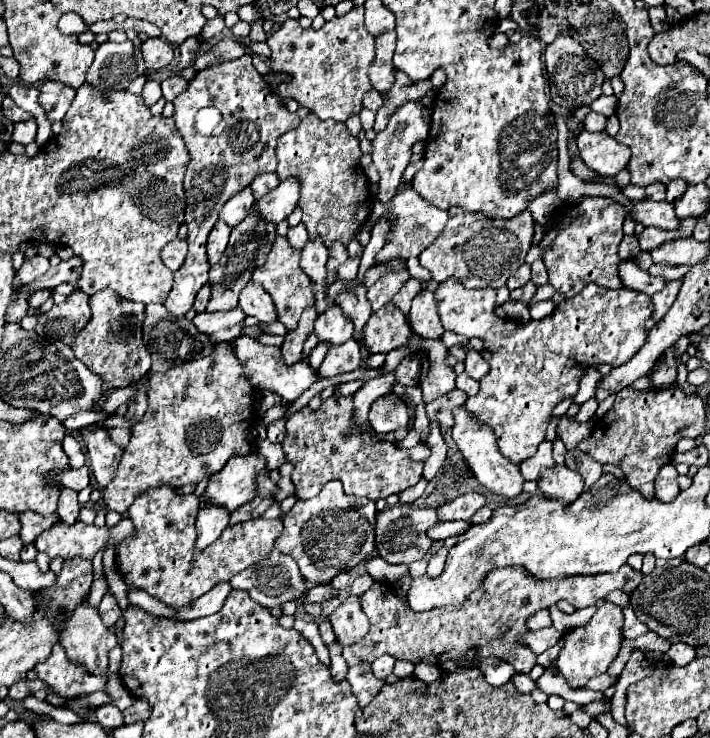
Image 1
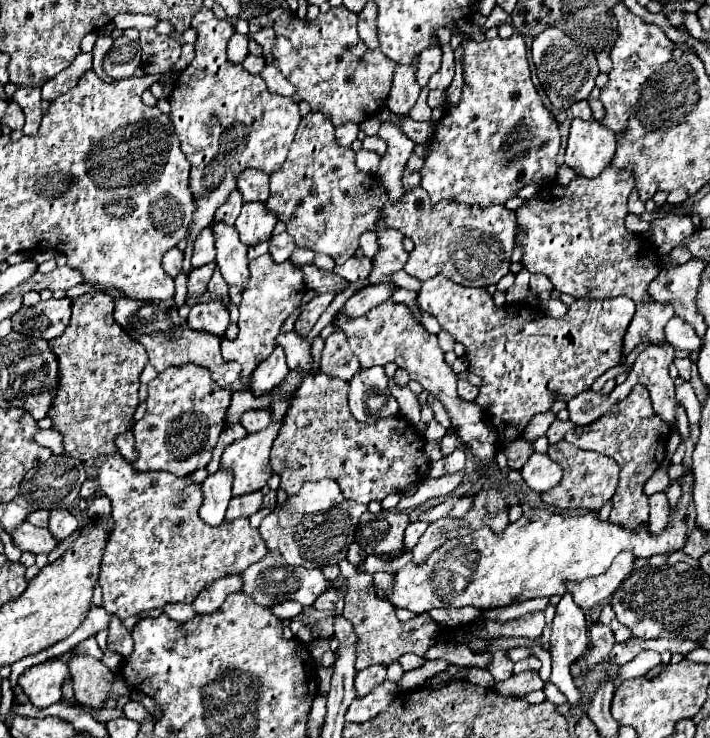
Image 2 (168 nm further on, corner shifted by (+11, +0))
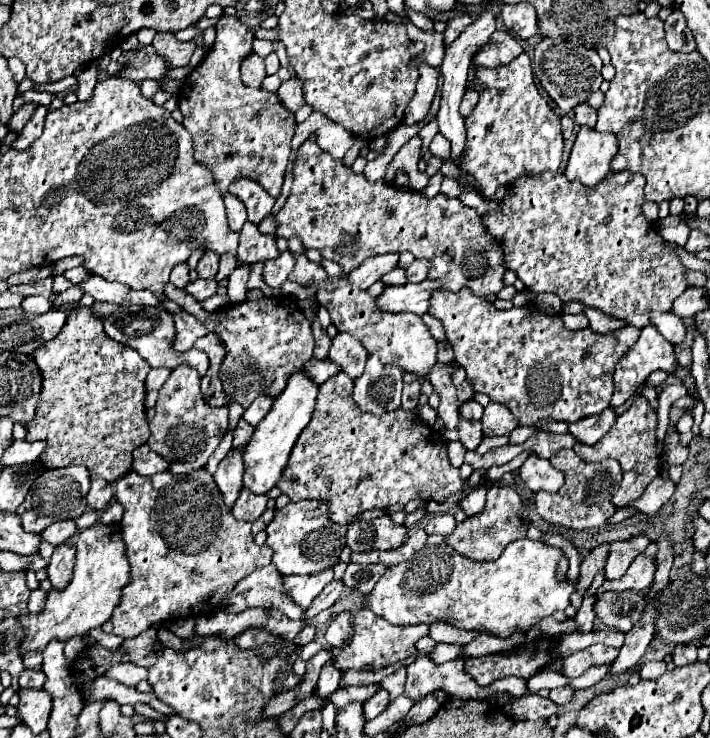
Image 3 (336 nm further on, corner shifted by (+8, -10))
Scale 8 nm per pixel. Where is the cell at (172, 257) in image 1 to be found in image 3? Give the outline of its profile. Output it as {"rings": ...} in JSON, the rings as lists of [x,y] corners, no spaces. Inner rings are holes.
{"rings":[[[178,263],[178,265],[172,269],[170,283],[174,283],[174,285],[180,287],[180,289],[184,289],[184,287],[188,285],[188,265],[186,265],[186,263]]]}

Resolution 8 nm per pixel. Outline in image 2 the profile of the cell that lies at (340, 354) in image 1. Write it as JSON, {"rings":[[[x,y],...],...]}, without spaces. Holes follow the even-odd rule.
{"rings":[[[341,329],[333,331],[327,341],[325,341],[325,349],[323,349],[323,357],[321,357],[321,371],[331,375],[331,377],[339,377],[345,381],[351,381],[351,377],[361,369],[353,349],[347,343],[347,337]]]}

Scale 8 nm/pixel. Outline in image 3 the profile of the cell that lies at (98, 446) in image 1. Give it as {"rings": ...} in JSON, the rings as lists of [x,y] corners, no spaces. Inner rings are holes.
{"rings":[[[204,469],[200,471],[194,471],[190,475],[168,475],[168,473],[158,473],[158,475],[150,475],[150,477],[140,477],[136,471],[130,471],[128,475],[124,475],[122,479],[118,479],[116,483],[116,501],[124,507],[124,517],[120,521],[120,531],[122,531],[122,541],[126,545],[126,557],[128,557],[128,563],[130,563],[130,583],[122,587],[122,597],[120,597],[120,603],[116,605],[114,613],[112,613],[112,633],[114,635],[120,635],[124,639],[130,639],[130,637],[136,637],[140,631],[152,627],[152,625],[158,625],[162,621],[174,621],[174,619],[184,619],[184,617],[192,617],[192,615],[198,615],[198,613],[204,613],[212,607],[218,607],[220,601],[224,599],[224,593],[228,593],[236,581],[240,581],[244,575],[268,565],[272,561],[272,549],[270,547],[258,547],[254,543],[254,535],[250,531],[252,523],[248,521],[238,521],[232,517],[230,511],[224,511],[224,501],[220,499],[220,491],[212,479],[212,475]]]}

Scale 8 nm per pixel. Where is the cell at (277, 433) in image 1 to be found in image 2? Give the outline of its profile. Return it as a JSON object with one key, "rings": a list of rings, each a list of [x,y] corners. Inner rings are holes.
{"rings":[[[253,409],[241,415],[239,423],[247,429],[247,433],[257,433],[261,429],[265,429],[265,425],[269,425],[271,421],[271,413],[263,411],[263,409]]]}

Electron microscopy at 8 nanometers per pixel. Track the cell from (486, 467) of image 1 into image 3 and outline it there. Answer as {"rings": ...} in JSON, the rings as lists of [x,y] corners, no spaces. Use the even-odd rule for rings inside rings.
{"rings":[[[330,279],[320,287],[316,299],[322,307],[328,309],[332,323],[338,331],[358,337],[366,347],[368,355],[378,355],[382,363],[398,367],[406,373],[416,375],[420,381],[426,381],[430,371],[436,365],[436,339],[430,335],[426,325],[414,313],[380,313],[374,305],[374,297],[366,291],[350,285],[348,279]]]}

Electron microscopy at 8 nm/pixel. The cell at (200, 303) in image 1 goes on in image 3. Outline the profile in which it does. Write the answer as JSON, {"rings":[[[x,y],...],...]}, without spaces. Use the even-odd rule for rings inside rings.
{"rings":[[[224,255],[224,257],[220,257],[220,269],[218,269],[218,273],[216,273],[216,281],[222,281],[222,279],[226,279],[234,269],[236,269],[236,263],[234,263],[236,259],[228,259],[228,255]]]}

